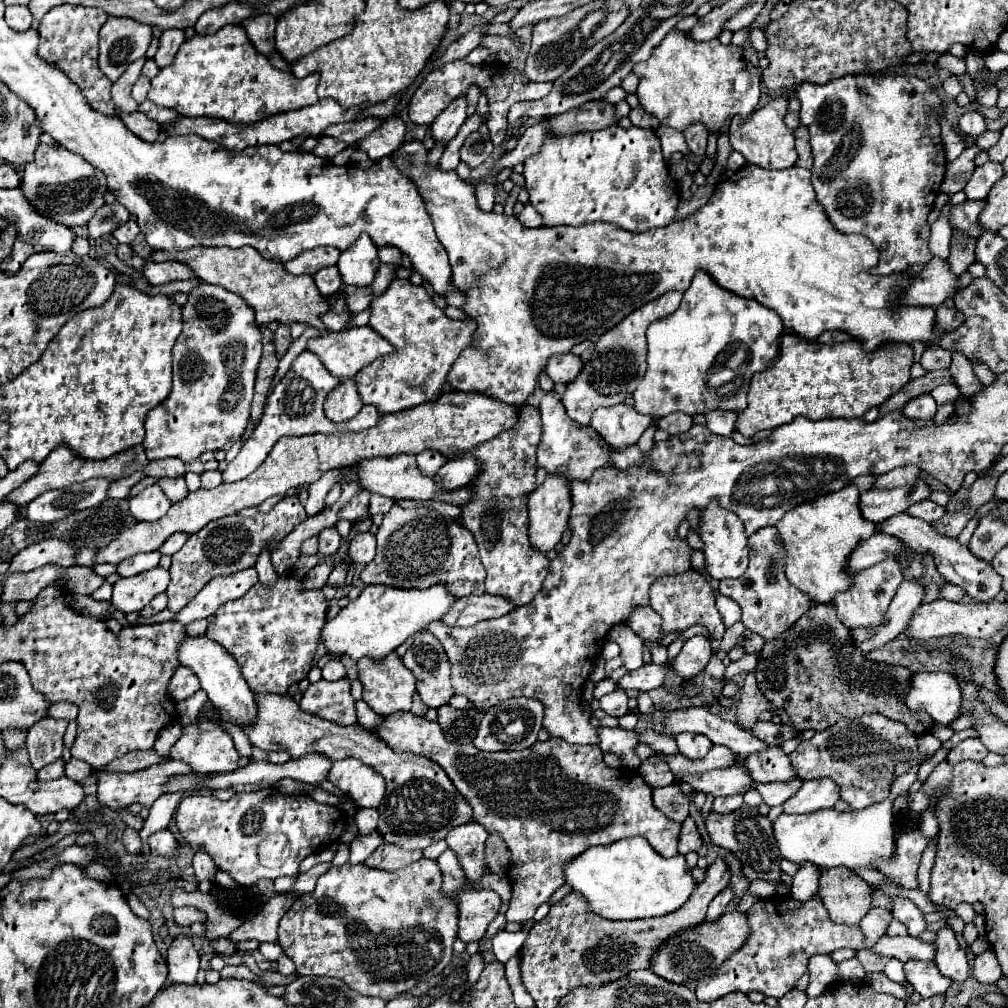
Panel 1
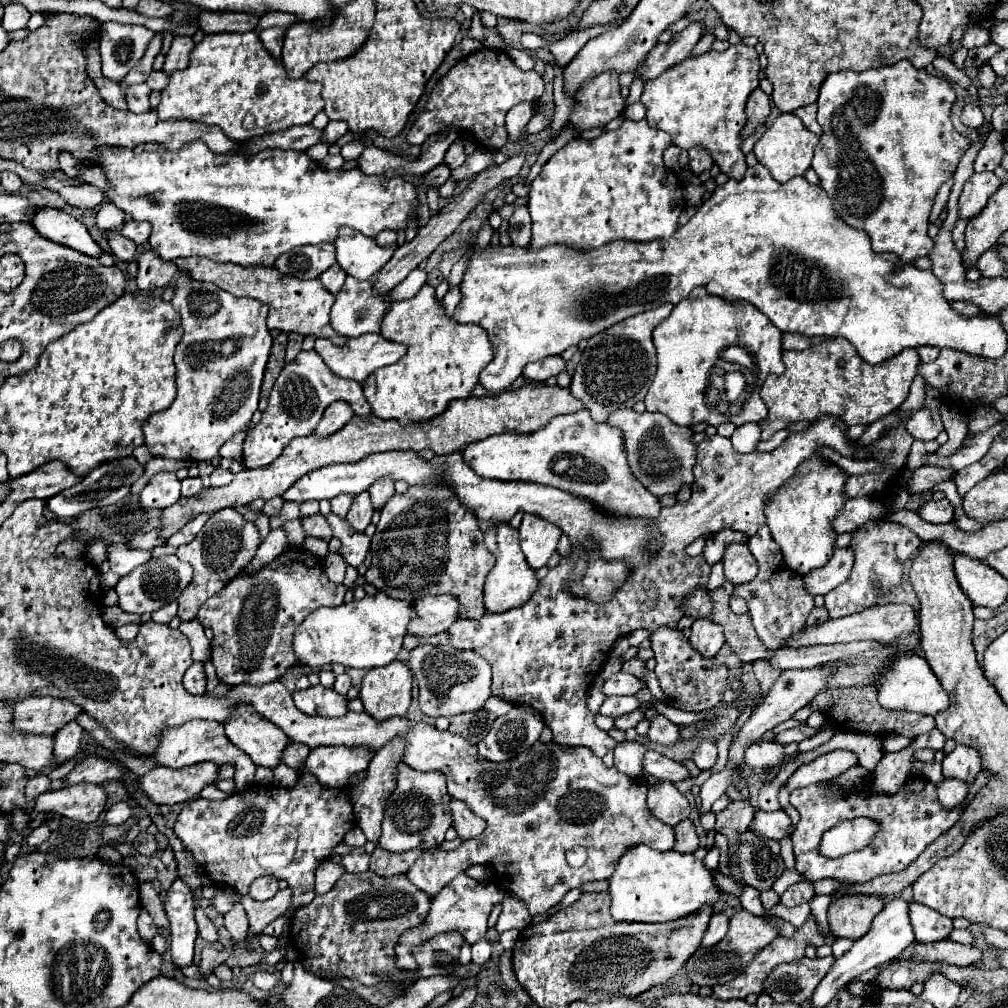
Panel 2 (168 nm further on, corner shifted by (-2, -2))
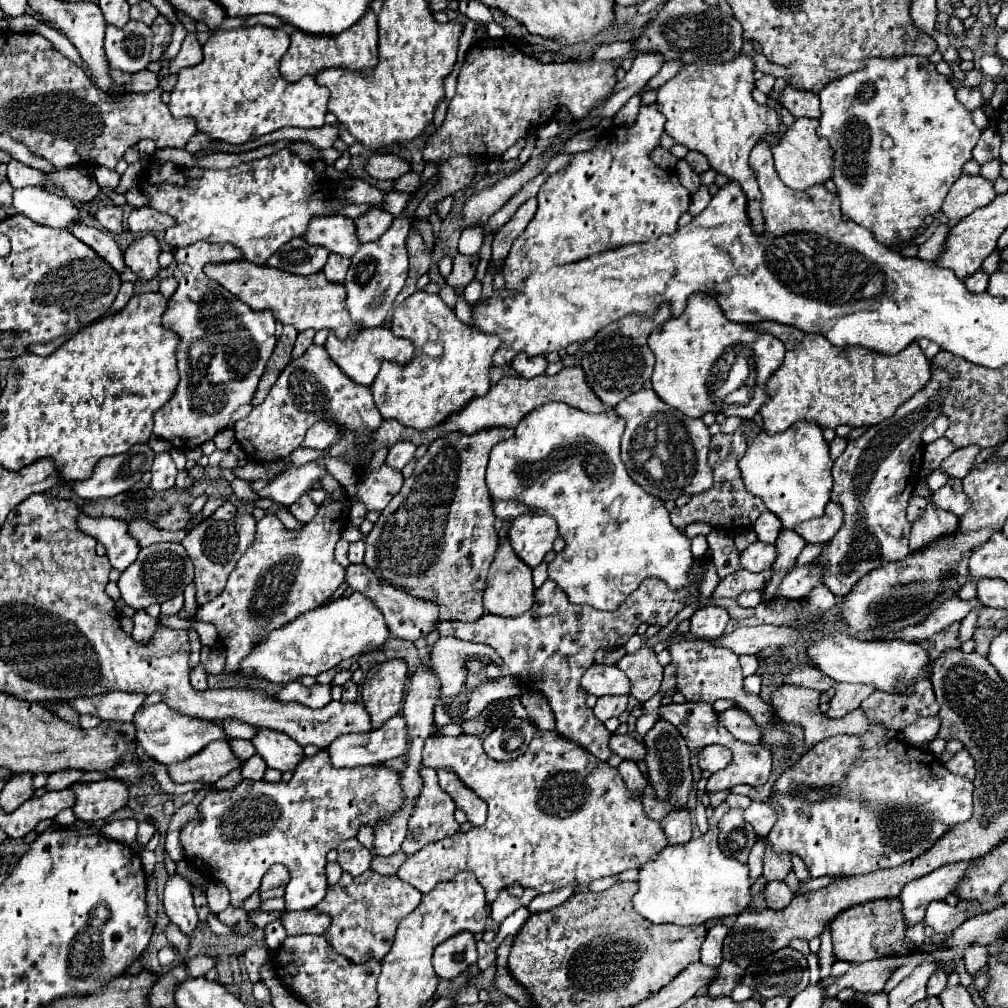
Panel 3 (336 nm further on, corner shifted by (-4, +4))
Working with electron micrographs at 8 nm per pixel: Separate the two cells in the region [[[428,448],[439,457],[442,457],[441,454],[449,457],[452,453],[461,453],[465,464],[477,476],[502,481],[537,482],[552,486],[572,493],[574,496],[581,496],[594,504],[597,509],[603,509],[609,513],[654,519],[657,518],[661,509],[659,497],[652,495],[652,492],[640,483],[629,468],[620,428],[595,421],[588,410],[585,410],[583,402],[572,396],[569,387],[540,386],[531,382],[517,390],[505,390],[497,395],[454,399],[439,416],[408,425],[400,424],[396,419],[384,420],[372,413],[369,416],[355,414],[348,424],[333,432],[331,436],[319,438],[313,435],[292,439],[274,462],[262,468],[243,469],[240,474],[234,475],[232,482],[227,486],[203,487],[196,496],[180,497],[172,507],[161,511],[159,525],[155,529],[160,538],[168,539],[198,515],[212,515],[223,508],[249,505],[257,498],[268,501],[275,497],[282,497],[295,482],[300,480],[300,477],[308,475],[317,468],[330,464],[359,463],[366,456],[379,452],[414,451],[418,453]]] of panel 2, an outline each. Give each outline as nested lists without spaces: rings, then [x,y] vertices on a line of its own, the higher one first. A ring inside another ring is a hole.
[[[532,382],[517,390],[505,390],[497,395],[480,397],[466,397],[450,401],[448,407],[439,416],[430,420],[416,421],[403,425],[396,419],[384,420],[370,413],[369,416],[357,416],[345,424],[331,436],[319,438],[316,436],[299,437],[292,439],[284,447],[280,456],[262,468],[253,470],[243,469],[227,486],[204,488],[196,496],[183,498],[161,511],[159,525],[155,528],[160,538],[168,539],[172,534],[194,519],[198,515],[212,515],[223,508],[245,506],[260,498],[268,501],[275,497],[282,497],[300,477],[309,472],[339,463],[359,463],[368,455],[388,451],[414,451],[431,450],[435,455],[449,457],[452,453],[462,453],[472,443],[484,440],[496,434],[513,432],[529,434],[540,430],[549,424],[550,419],[560,414],[570,414],[585,409],[582,401],[577,400],[568,388],[557,385],[534,385]]]
[[[582,409],[570,414],[560,414],[550,419],[549,424],[529,434],[504,432],[472,443],[462,451],[465,464],[477,476],[502,481],[537,482],[559,490],[581,496],[597,509],[619,515],[657,518],[661,504],[659,497],[652,495],[633,475],[627,462],[620,428],[595,421],[588,410]]]

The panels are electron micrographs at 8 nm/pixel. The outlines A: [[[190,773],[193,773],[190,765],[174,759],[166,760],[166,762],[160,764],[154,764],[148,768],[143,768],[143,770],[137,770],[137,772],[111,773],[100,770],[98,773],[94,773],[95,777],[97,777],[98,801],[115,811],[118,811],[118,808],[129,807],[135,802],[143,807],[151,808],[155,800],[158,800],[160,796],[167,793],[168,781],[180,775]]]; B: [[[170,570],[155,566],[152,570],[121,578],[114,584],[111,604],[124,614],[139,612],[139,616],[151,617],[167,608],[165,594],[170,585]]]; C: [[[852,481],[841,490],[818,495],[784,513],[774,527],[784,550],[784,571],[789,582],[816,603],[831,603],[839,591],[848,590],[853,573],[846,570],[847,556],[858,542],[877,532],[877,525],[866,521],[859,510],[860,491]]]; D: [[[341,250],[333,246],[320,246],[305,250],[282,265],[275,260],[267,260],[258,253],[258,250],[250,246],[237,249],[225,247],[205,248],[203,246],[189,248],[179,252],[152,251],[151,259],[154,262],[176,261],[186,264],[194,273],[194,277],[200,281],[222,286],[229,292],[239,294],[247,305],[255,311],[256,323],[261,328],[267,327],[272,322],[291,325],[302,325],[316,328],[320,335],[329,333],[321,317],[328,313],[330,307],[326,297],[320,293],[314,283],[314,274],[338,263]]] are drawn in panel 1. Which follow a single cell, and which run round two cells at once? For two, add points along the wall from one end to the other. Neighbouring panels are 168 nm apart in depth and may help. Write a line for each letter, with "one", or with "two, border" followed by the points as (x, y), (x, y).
A: one
B: two, border (164, 593), (159, 593), (138, 611)
C: one
D: two, border (284, 265), (291, 273), (306, 273), (312, 277)

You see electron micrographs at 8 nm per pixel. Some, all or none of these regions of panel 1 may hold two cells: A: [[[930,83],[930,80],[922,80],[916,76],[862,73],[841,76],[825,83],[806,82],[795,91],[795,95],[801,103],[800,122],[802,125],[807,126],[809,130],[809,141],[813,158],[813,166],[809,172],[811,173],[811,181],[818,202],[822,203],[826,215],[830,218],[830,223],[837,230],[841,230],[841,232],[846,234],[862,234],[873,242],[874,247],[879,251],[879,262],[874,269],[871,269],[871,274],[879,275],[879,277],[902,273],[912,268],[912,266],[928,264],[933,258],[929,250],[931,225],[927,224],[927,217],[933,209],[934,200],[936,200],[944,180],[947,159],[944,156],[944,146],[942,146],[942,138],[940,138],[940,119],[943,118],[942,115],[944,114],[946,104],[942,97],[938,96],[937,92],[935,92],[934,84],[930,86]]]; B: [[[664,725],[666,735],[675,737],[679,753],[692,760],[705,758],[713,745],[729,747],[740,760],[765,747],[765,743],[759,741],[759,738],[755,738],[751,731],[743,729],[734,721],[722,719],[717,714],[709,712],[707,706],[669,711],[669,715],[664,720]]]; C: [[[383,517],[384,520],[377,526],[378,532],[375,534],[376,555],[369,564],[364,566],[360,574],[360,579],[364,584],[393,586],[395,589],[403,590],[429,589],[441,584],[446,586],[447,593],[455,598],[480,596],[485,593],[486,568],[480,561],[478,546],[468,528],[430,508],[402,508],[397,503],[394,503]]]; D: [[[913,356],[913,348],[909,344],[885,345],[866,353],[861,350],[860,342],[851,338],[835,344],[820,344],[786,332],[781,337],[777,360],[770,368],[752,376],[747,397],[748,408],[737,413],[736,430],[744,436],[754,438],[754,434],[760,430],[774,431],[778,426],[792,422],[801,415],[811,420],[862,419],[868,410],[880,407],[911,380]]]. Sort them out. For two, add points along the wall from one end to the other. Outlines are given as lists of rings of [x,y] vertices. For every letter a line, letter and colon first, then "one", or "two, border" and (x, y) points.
A: one
B: two, border (674, 736), (681, 731), (703, 733), (713, 744)
C: one
D: one

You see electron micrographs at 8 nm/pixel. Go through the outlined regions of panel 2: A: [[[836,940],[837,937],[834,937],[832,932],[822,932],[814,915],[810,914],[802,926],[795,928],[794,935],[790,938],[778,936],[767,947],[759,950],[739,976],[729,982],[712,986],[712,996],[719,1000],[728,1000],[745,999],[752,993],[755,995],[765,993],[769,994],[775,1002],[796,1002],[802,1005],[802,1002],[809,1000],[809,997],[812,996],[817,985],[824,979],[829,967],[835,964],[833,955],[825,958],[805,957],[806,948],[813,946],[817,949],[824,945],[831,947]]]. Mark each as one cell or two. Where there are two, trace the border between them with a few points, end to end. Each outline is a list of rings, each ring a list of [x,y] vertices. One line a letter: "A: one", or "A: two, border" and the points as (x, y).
A: two, border (804, 957), (794, 962), (780, 963), (776, 966), (764, 981), (764, 992)

